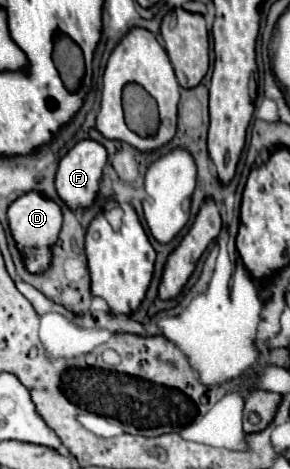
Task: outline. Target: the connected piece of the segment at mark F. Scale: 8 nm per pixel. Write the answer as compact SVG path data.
M81 139L59 161L55 185L59 197L71 207L89 207L99 191L107 151L93 139Z

